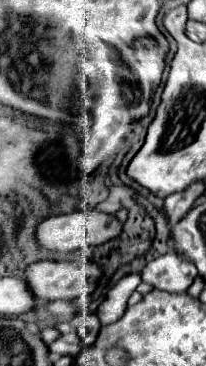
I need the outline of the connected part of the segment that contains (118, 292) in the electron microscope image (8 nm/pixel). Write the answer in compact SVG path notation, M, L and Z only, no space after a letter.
M127 275L107 293L105 301L97 309L97 317L103 325L109 325L109 323L117 321L125 313L125 303L139 283L141 283L139 275Z

